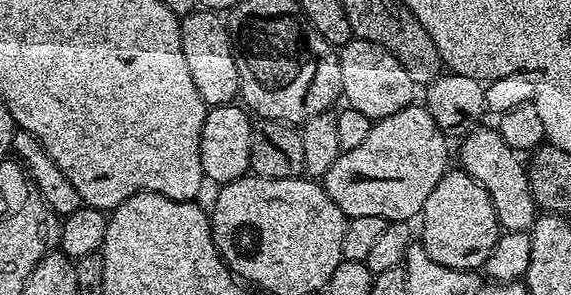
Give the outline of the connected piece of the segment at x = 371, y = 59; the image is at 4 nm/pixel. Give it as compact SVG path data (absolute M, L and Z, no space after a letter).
M353 37L340 46L339 71L341 72L341 96L344 104L350 109L367 115L373 122L381 121L387 115L395 115L395 111L403 111L414 104L413 77L410 70L387 47L379 47L379 43L371 43L367 39Z

